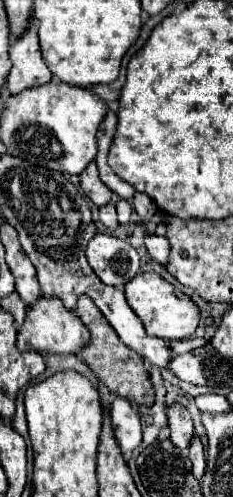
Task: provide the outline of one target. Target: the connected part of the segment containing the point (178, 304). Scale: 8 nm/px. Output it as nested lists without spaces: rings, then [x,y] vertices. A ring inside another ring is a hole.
[[[145,271],[135,275],[127,285],[125,285],[125,297],[129,307],[139,315],[139,319],[143,321],[143,325],[147,327],[149,335],[167,339],[167,341],[181,341],[187,339],[195,333],[195,329],[199,327],[199,307],[179,289],[175,289],[171,283],[167,283],[161,275],[153,273],[153,271]]]

